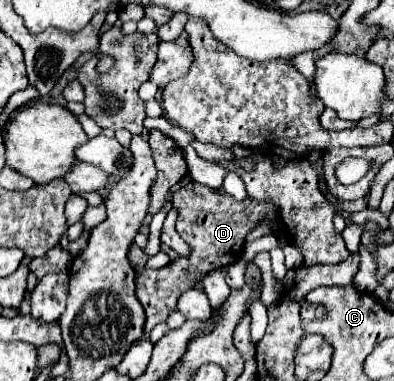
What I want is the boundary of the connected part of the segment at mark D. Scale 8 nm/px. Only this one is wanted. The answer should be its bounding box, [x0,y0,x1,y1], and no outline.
[136,181,278,333]

